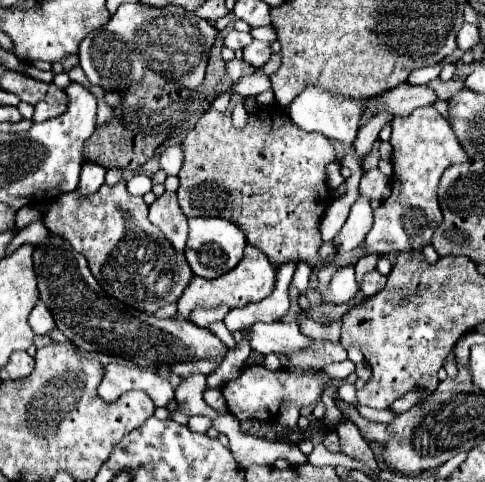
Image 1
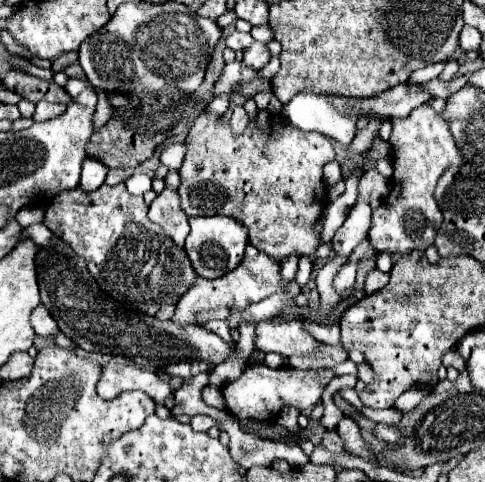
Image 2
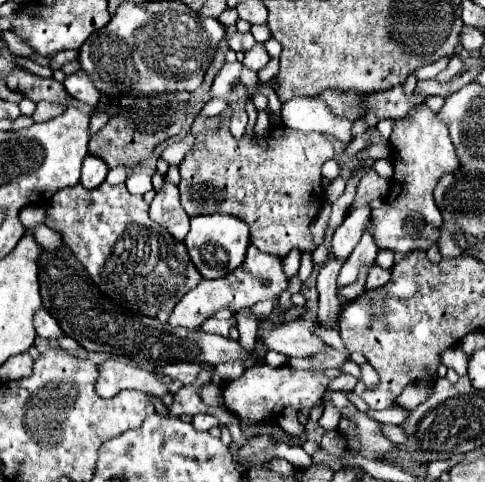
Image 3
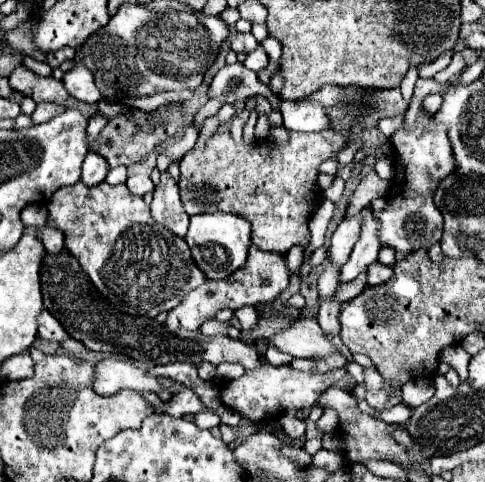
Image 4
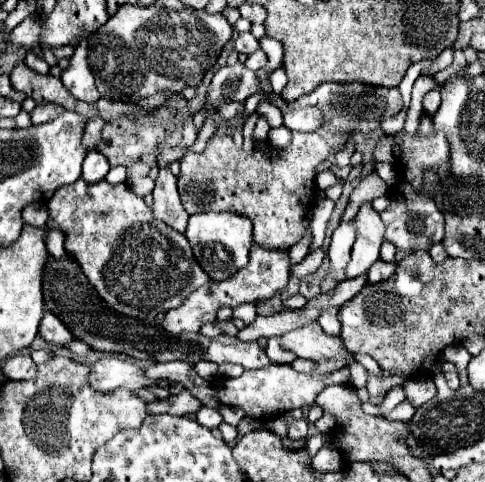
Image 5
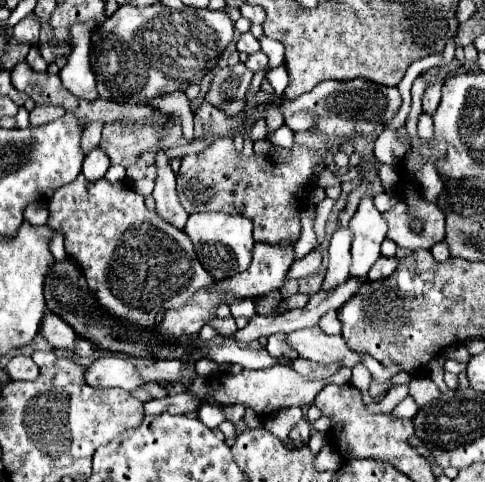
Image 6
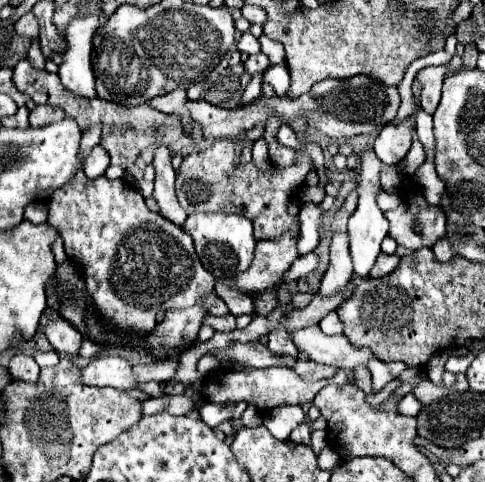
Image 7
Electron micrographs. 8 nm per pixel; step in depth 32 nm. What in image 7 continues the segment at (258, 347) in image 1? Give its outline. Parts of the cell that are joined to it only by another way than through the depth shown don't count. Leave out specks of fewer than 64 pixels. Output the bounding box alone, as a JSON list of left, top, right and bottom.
[290,326,372,370]

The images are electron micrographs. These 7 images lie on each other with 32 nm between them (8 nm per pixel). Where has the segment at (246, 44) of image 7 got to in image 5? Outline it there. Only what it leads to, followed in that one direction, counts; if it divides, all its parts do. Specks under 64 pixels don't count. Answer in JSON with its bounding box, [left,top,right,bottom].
[234,32,258,54]

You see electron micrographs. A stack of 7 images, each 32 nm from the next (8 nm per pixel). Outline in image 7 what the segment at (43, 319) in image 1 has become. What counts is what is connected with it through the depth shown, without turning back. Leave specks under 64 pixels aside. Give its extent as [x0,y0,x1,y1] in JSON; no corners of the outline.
[44,318,84,356]

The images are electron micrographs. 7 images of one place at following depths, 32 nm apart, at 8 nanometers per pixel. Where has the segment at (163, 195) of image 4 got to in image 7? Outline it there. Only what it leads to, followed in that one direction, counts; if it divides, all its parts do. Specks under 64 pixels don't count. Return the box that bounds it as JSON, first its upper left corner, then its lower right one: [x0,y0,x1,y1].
[154,146,188,226]

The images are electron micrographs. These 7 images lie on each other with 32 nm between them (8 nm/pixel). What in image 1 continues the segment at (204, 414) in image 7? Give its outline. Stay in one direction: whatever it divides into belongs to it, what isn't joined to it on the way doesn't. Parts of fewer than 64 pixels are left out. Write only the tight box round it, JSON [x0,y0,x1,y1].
[188,416,212,432]

